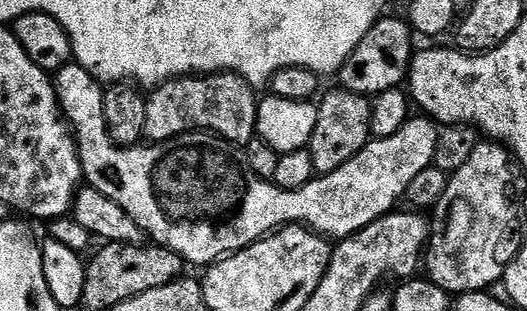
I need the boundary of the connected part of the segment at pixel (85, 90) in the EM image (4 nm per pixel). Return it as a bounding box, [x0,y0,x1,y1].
[52,63,439,267]

